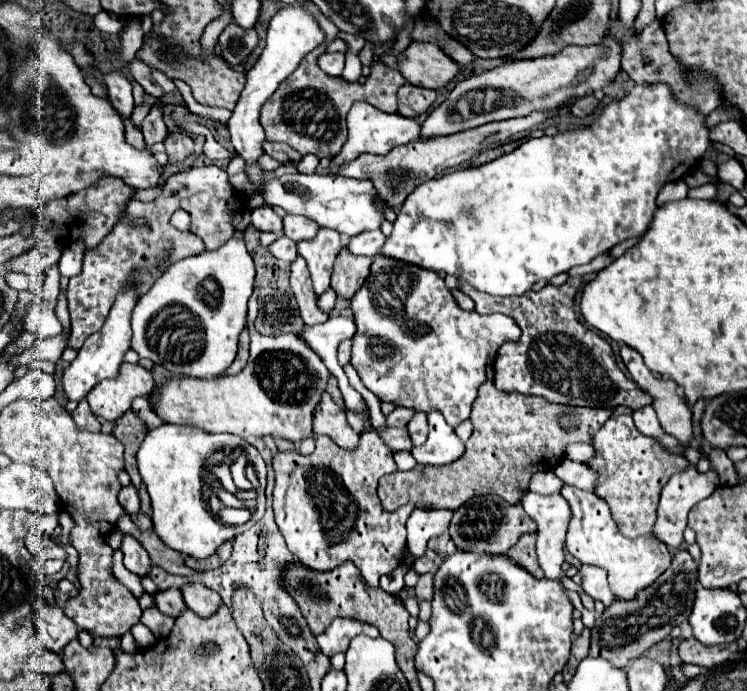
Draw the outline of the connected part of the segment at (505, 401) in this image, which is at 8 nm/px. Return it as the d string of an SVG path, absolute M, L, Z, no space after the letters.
M490 380L480 386L478 398L472 406L470 422L474 432L466 442L464 456L446 466L417 464L410 472L394 472L380 478L378 496L382 506L396 510L404 504L424 504L430 510L456 510L474 496L496 494L508 504L518 504L528 492L532 474L552 470L564 454L568 444L592 444L592 436L612 416L608 408L580 408L552 404L538 396L498 392Z

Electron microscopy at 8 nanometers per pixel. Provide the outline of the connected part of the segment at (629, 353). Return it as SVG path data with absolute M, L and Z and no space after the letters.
M622 344L622 348L620 348L620 356L622 356L622 360L624 360L624 364L626 364L626 368L628 368L632 380L634 380L644 392L648 392L648 394L654 398L652 408L656 410L658 420L660 420L664 432L668 432L670 436L678 438L680 444L682 444L684 448L688 448L688 446L690 446L690 440L694 438L694 432L692 432L692 410L690 410L688 404L684 402L684 398L678 394L678 384L676 384L674 380L654 378L654 374L644 366L642 356L640 356L634 348L630 348L630 346L626 346L626 344Z

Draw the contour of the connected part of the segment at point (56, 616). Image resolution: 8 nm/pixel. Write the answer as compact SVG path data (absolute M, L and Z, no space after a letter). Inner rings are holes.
M56 604L44 606L36 614L34 626L36 626L36 634L42 646L52 652L62 652L64 646L72 642L78 634L76 622L72 622L72 618L68 618L66 612Z

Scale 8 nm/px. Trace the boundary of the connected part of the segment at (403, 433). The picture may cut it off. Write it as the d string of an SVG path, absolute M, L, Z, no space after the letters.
M386 426L384 430L380 430L380 436L388 444L388 448L394 450L394 452L412 448L412 442L410 442L410 436L408 436L406 428L390 428L390 426Z

